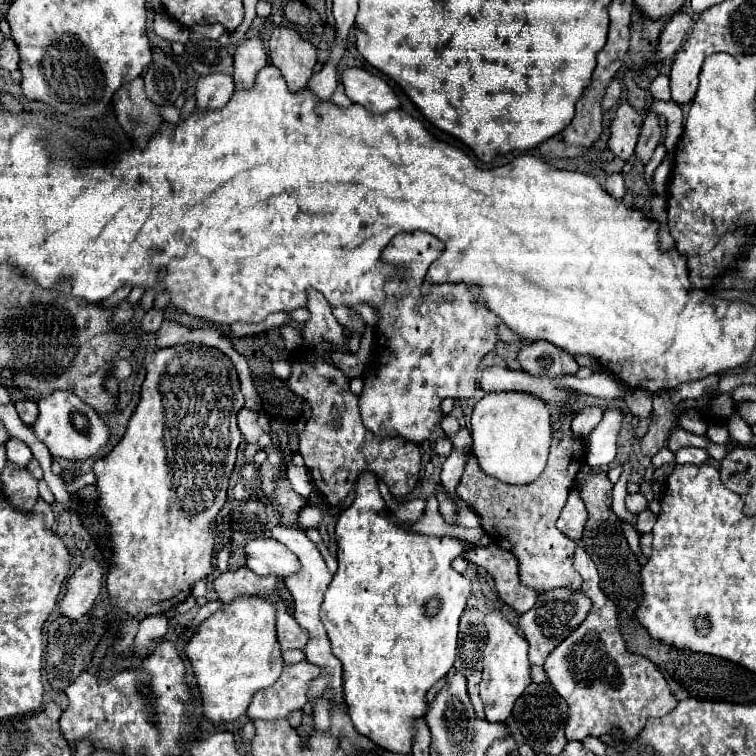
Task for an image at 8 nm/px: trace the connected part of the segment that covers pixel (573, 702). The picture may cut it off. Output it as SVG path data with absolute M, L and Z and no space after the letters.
M577 541L573 565L583 577L581 591L591 599L593 607L585 621L545 661L549 683L569 703L565 737L567 741L583 741L587 737L611 735L613 729L619 729L623 739L633 741L639 737L649 717L667 715L675 709L677 699L669 691L661 671L649 659L625 649L625 641L619 631L619 611L603 593L597 567L583 549L581 541Z

